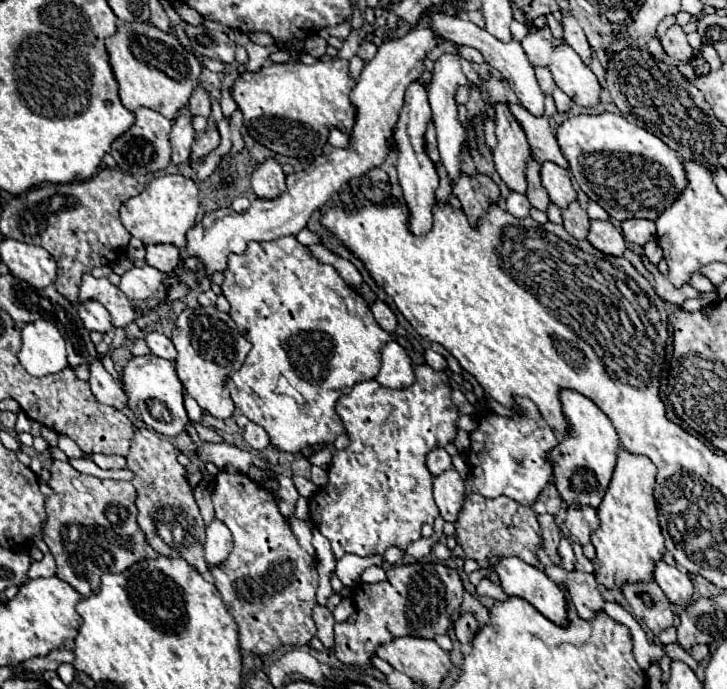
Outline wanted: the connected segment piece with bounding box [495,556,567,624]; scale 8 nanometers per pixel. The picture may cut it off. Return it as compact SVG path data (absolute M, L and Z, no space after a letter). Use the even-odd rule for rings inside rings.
M509 556L497 560L495 574L499 576L505 594L525 598L555 624L565 624L565 596L541 568L531 566L521 558Z

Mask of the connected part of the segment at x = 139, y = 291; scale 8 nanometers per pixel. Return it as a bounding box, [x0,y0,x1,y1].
[119,266,165,298]

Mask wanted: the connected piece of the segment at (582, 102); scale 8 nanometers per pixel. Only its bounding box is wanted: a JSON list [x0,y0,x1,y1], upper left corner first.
[521,18,599,108]

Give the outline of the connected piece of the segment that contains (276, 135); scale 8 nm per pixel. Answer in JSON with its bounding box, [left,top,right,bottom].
[233,58,355,160]

